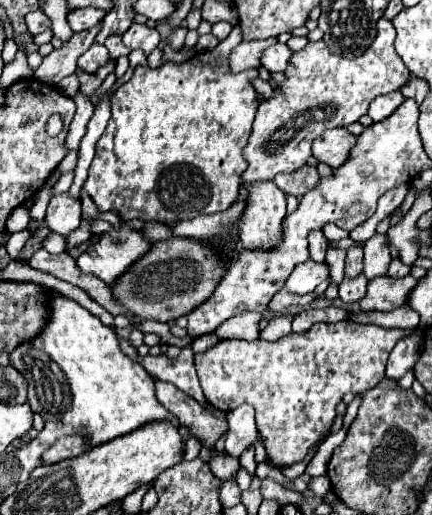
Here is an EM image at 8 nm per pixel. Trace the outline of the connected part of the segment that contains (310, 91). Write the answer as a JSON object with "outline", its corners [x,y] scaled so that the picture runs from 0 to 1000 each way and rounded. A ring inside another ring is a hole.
{"outline":[[[882,37],[873,49],[877,64],[868,80],[826,115],[771,107],[752,80],[711,83],[701,95],[678,103],[678,115],[655,142],[660,157],[632,173],[627,192],[600,204],[576,282],[563,293],[576,313],[576,324],[563,336],[563,359],[623,351],[641,336],[688,332],[720,305],[720,278],[748,254],[803,247],[831,235],[873,184],[919,177],[951,153],[951,138],[910,91],[910,45]]]}

